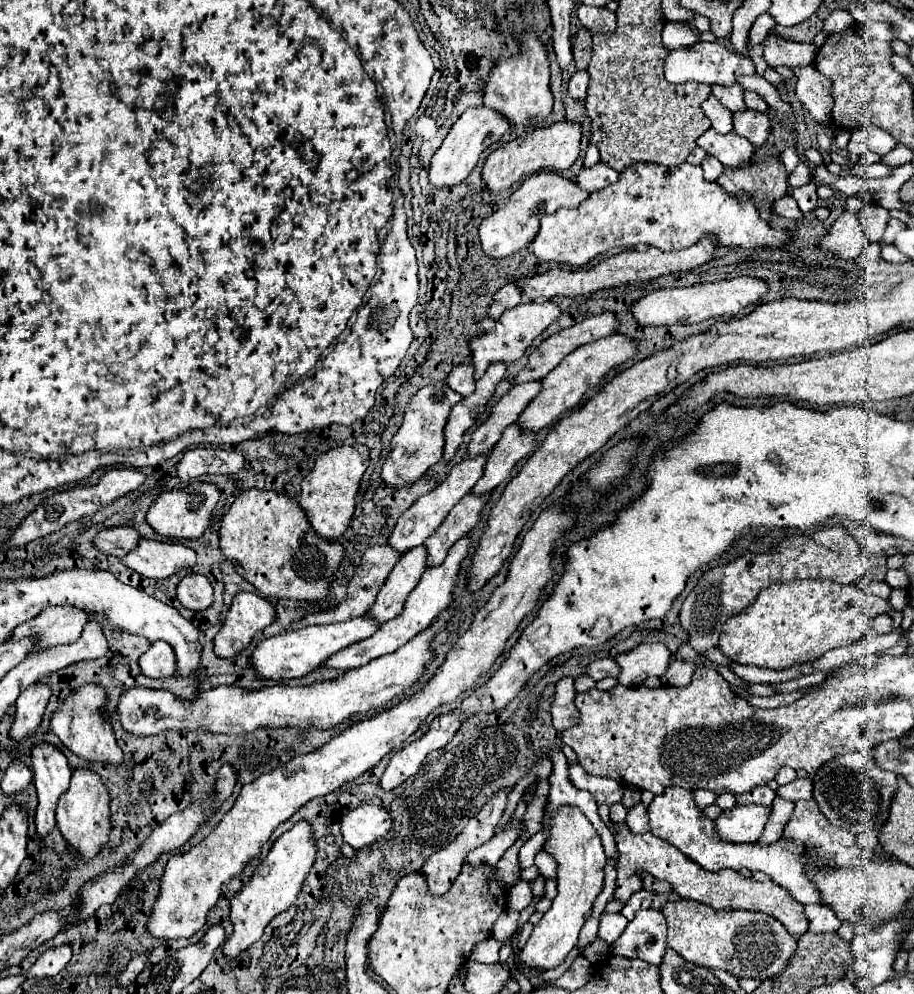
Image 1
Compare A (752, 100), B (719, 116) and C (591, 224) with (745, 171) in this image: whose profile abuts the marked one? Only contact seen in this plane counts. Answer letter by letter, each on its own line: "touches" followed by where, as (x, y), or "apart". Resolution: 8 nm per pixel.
A: apart
B: apart
C: touches (746, 193)

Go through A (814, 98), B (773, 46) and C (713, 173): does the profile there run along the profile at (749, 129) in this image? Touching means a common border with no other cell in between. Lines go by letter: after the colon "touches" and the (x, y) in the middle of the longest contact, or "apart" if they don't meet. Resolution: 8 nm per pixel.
A: apart
B: apart
C: apart

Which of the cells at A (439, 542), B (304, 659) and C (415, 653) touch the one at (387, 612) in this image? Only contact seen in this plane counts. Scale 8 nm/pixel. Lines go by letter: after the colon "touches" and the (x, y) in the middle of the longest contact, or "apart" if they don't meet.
A: touches (426, 555)
B: touches (371, 618)
C: apart

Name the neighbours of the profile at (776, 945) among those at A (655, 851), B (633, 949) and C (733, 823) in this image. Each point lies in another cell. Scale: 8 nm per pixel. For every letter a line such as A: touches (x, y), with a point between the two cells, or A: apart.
A: touches (744, 909)
B: touches (666, 927)
C: apart

